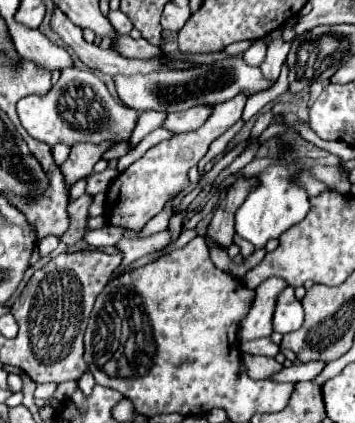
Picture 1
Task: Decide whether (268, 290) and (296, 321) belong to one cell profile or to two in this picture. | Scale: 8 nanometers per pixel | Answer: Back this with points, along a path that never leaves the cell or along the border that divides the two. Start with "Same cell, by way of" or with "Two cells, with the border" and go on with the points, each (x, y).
Two cells, with the border (274, 332), (272, 322), (275, 314), (275, 307), (277, 306), (279, 295), (282, 294), (282, 292), (288, 286)

